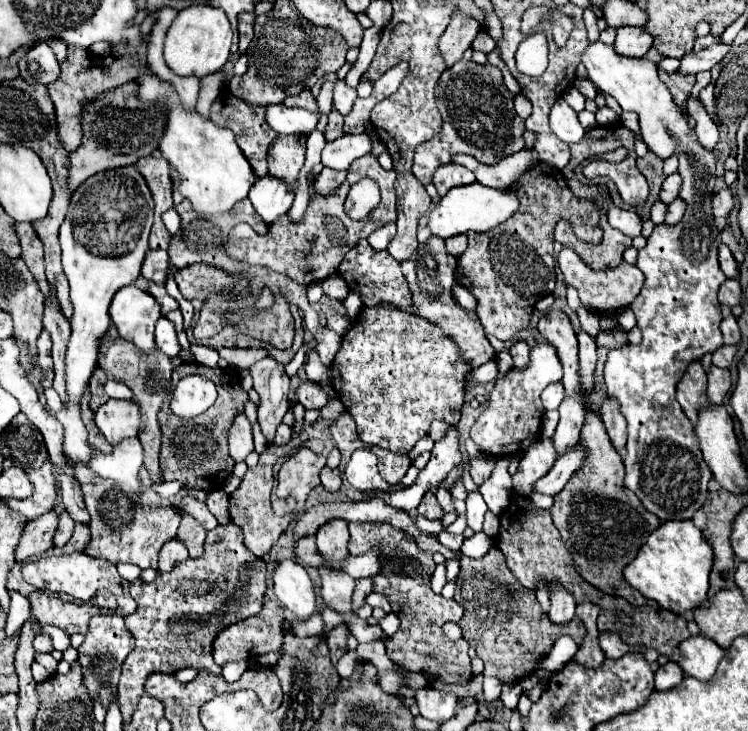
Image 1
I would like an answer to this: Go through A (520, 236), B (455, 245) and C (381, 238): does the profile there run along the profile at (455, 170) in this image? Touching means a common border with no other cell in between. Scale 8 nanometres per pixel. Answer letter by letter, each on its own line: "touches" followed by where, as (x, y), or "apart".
A: apart
B: apart
C: apart

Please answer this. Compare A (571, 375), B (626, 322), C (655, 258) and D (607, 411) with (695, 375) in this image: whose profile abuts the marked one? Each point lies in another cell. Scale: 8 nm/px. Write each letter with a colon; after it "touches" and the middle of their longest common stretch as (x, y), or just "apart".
A: apart
B: apart
C: touches (676, 389)
D: apart

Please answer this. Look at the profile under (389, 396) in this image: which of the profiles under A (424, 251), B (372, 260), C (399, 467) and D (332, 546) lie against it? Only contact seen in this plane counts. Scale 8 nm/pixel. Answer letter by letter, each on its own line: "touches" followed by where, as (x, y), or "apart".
A: touches (445, 337)
B: touches (384, 303)
C: touches (392, 451)
D: apart

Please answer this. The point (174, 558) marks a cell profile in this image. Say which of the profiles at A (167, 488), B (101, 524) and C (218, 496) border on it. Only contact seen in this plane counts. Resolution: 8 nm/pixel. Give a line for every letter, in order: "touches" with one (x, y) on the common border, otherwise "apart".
A: apart
B: touches (160, 549)
C: apart

